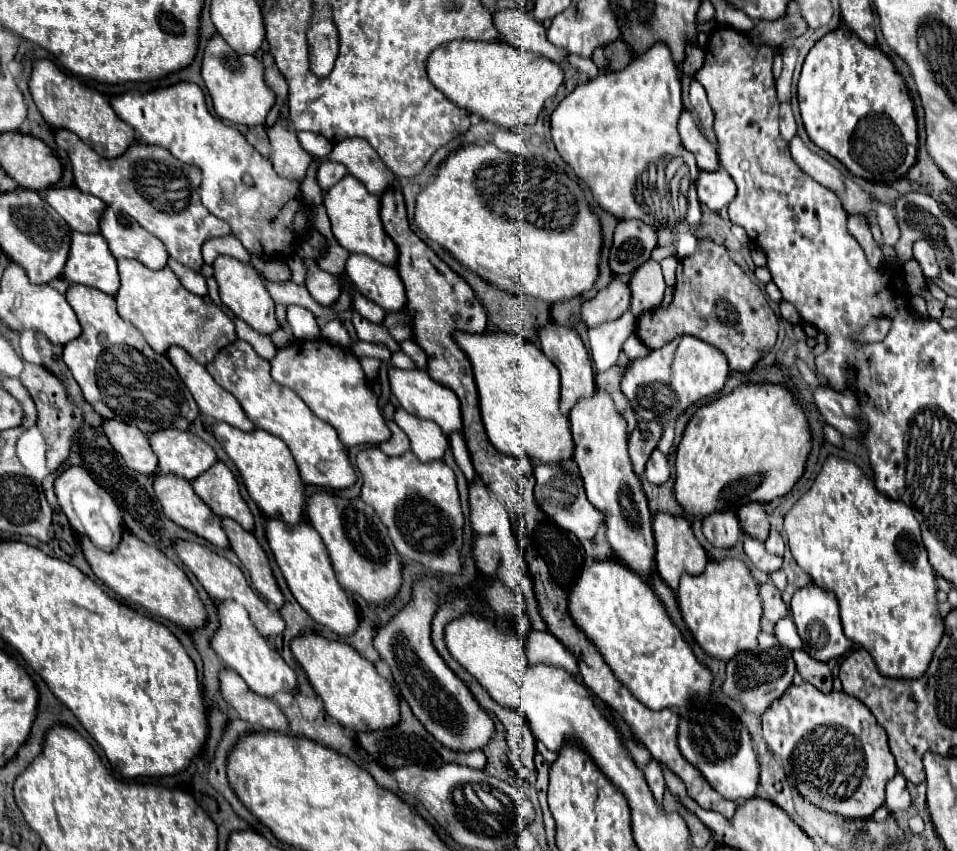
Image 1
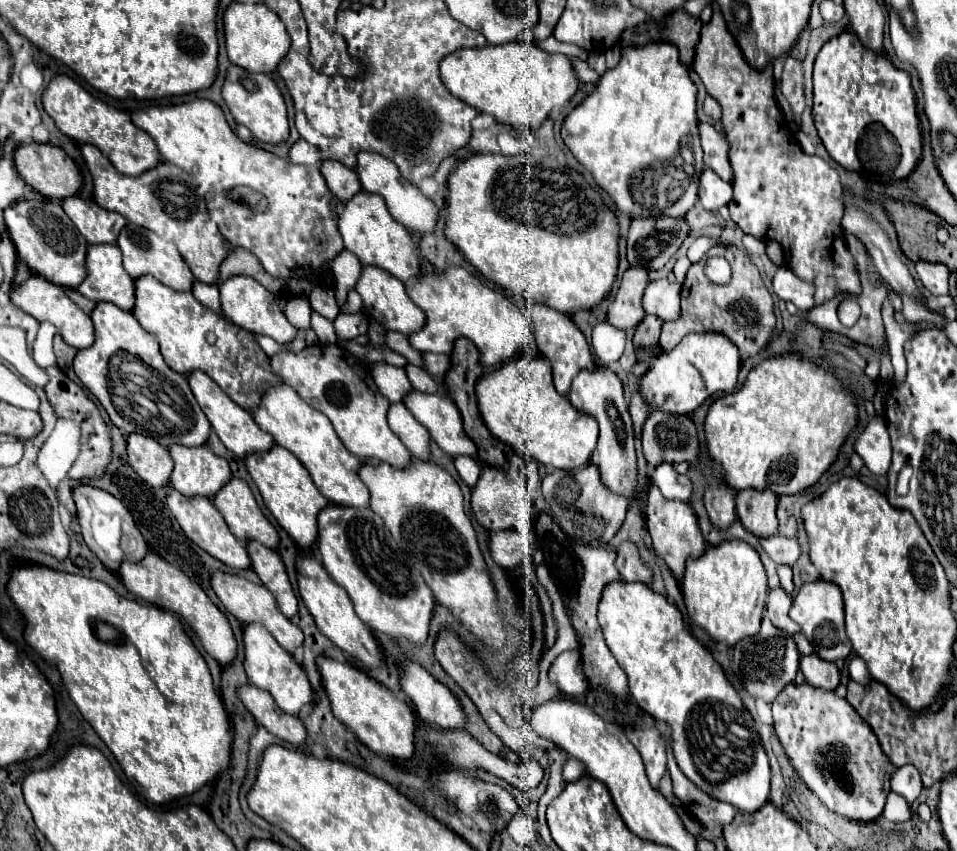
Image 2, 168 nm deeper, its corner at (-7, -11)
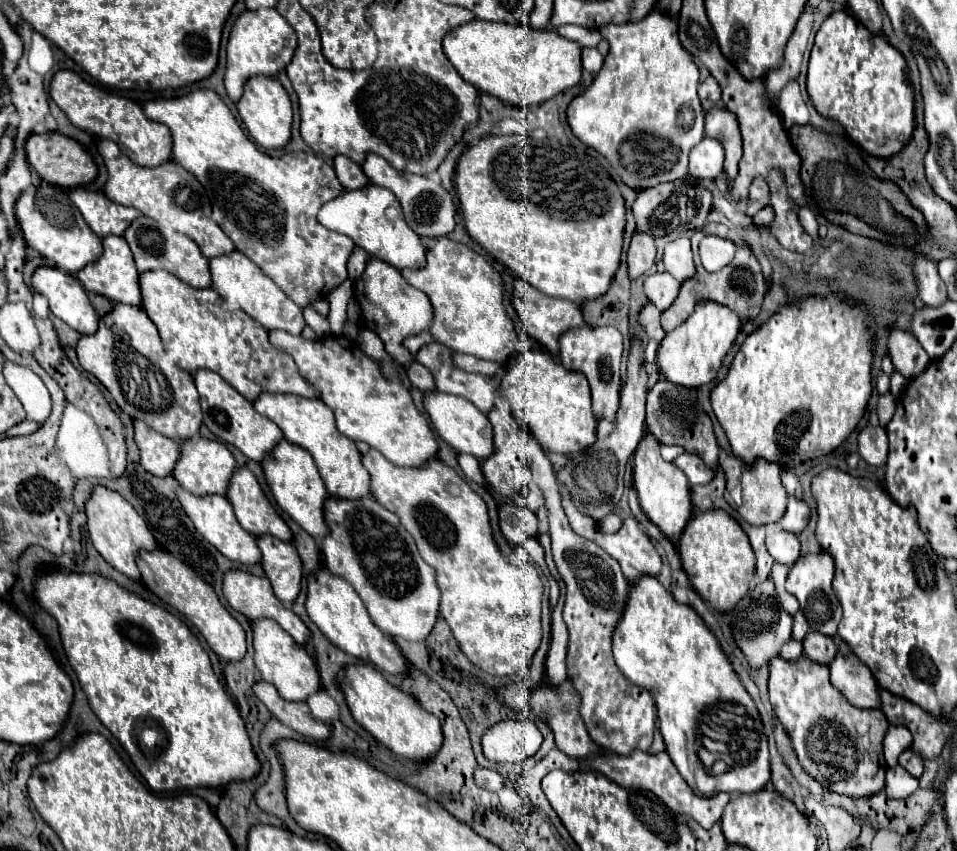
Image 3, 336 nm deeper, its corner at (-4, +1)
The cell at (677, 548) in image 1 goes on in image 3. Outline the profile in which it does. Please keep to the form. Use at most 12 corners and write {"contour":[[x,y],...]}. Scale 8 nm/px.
{"contour":[[650,433],[632,457],[642,511],[676,539],[692,517],[686,475]]}

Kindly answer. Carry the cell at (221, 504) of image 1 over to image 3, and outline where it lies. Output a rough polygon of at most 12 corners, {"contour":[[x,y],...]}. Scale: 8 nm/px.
{"contour":[[236,469],[226,497],[256,537],[292,541],[252,471]]}

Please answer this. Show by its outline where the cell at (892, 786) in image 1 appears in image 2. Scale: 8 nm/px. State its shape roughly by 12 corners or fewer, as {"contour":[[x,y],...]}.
{"contour":[[911,765],[897,769],[891,791],[909,805],[921,795],[919,771]]}

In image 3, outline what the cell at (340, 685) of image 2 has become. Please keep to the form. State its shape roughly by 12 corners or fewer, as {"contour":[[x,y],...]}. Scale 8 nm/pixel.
{"contour":[[372,665],[346,667],[352,717],[392,753],[428,761],[440,721]]}

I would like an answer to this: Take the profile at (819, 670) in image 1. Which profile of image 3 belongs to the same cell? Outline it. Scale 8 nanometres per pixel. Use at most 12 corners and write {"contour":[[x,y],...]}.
{"contour":[[818,631],[804,637],[804,653],[816,663],[830,663],[836,655],[832,637]]}

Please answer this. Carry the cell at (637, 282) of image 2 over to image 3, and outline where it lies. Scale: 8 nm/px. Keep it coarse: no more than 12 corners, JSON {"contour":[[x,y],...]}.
{"contour":[[634,231],[628,249],[630,279],[644,275],[656,259],[654,237]]}

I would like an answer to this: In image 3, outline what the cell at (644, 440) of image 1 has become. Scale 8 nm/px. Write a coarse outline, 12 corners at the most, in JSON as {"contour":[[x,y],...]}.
{"contour":[[648,389],[646,429],[718,465],[710,417],[694,389]]}

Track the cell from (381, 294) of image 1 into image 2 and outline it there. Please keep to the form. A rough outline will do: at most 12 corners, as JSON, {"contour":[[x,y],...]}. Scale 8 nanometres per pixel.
{"contour":[[363,267],[355,291],[367,319],[415,333],[425,313],[403,281]]}

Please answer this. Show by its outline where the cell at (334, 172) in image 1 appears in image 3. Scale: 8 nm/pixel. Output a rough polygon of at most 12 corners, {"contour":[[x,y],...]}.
{"contour":[[344,155],[334,171],[346,189],[368,185],[362,167]]}

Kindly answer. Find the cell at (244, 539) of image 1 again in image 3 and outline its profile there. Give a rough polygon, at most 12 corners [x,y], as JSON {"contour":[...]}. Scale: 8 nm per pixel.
{"contour":[[258,537],[262,567],[282,603],[300,593],[302,561],[296,547]]}

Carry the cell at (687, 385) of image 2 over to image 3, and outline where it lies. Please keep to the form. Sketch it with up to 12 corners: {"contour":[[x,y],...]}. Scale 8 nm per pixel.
{"contour":[[716,301],[666,333],[658,349],[670,383],[710,383],[742,321]]}

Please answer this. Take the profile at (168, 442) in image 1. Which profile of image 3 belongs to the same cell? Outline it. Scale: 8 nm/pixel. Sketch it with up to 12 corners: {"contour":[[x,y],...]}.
{"contour":[[198,437],[172,475],[194,495],[226,495],[236,459]]}

